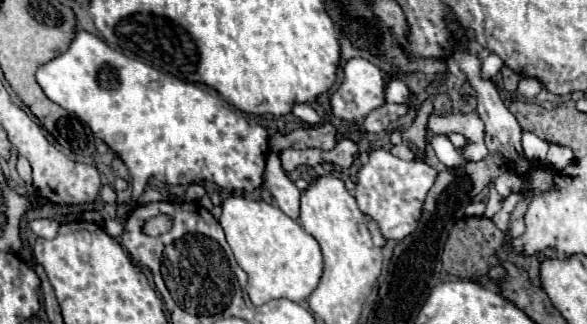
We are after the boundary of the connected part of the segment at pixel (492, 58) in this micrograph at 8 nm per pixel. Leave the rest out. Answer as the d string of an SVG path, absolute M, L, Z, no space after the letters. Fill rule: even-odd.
M490 54L489 57L483 61L483 77L485 77L485 79L491 79L495 73L499 73L501 67L503 67L503 61L501 61L496 54Z

